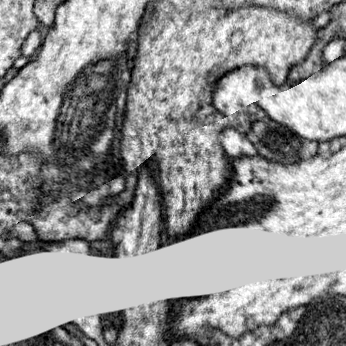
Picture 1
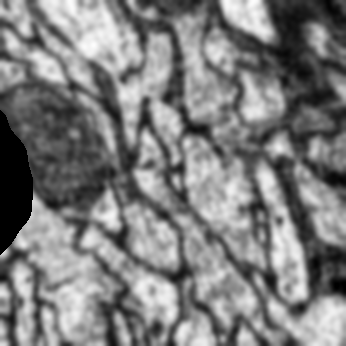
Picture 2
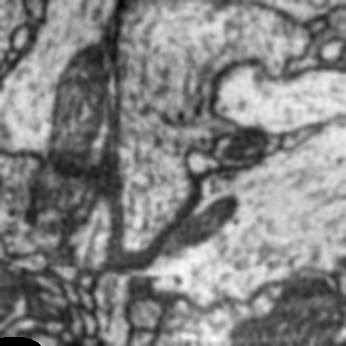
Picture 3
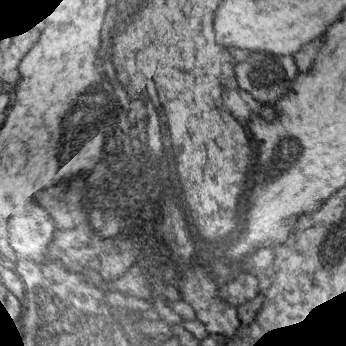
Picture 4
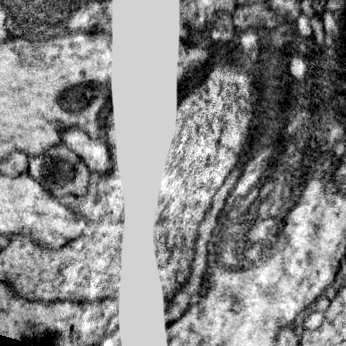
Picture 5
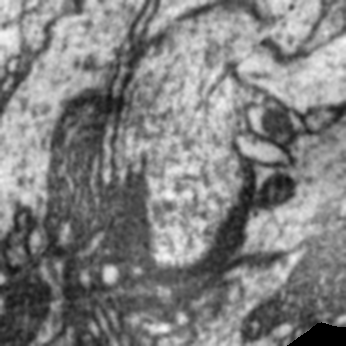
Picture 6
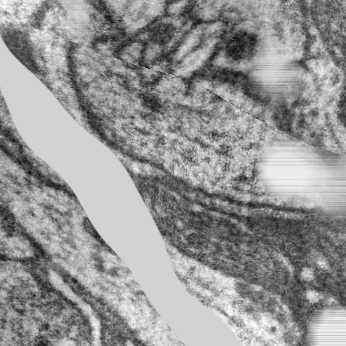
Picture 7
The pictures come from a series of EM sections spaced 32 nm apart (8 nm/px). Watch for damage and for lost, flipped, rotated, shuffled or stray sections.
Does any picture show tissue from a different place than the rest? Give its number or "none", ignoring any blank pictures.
2

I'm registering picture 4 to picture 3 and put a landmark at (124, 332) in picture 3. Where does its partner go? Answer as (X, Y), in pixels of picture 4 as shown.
(233, 316)

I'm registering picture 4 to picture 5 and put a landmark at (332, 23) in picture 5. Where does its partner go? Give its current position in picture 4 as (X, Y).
(162, 331)

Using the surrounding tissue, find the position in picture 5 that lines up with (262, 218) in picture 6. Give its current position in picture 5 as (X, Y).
(94, 76)

